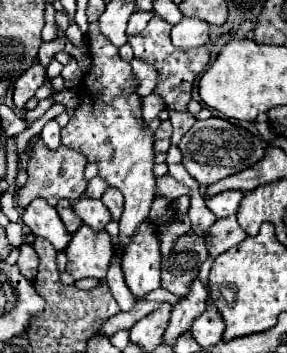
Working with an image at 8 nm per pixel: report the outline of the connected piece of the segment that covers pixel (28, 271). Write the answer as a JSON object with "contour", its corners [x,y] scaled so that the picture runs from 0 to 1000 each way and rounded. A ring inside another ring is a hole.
{"contour":[[[98,688],[70,694],[63,751],[70,751],[70,762],[77,762],[84,785],[98,785],[105,796],[125,785],[125,773],[132,773],[132,751],[139,751],[139,734],[125,728],[125,711],[118,711],[118,700],[111,700],[111,694],[98,694]]]}

